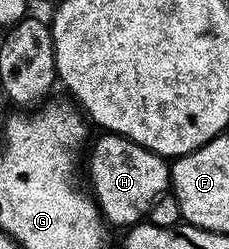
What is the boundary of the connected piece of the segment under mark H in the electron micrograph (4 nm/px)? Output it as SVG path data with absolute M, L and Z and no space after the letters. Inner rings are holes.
M102 134L89 149L90 184L99 212L107 225L114 224L121 230L129 230L141 224L150 215L150 207L156 198L167 195L170 188L170 164L167 157L157 156L152 150L140 146L123 136Z

